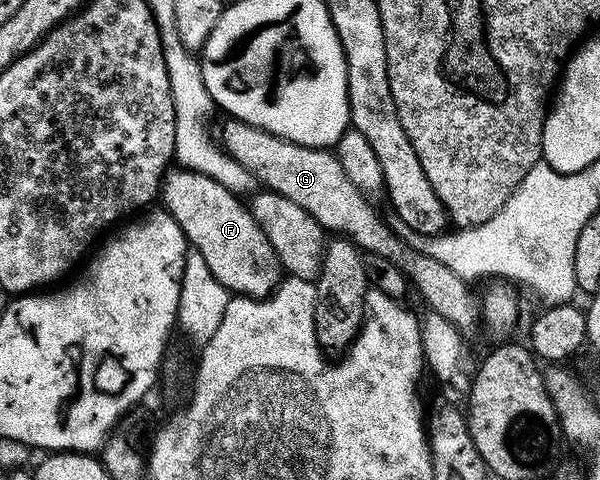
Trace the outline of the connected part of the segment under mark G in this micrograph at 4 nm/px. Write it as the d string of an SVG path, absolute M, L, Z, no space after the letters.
M238 118L224 119L223 140L221 147L264 189L297 202L301 210L309 210L321 227L331 234L338 234L342 239L352 240L364 253L389 258L402 268L410 285L419 290L427 302L426 307L432 312L441 314L450 324L460 330L468 330L481 320L481 304L471 293L472 287L466 280L437 262L434 258L417 253L398 239L388 223L375 213L367 202L368 197L360 191L345 174L334 151L326 148L310 148L283 140L267 132L266 127L254 128L251 124L241 122Z

